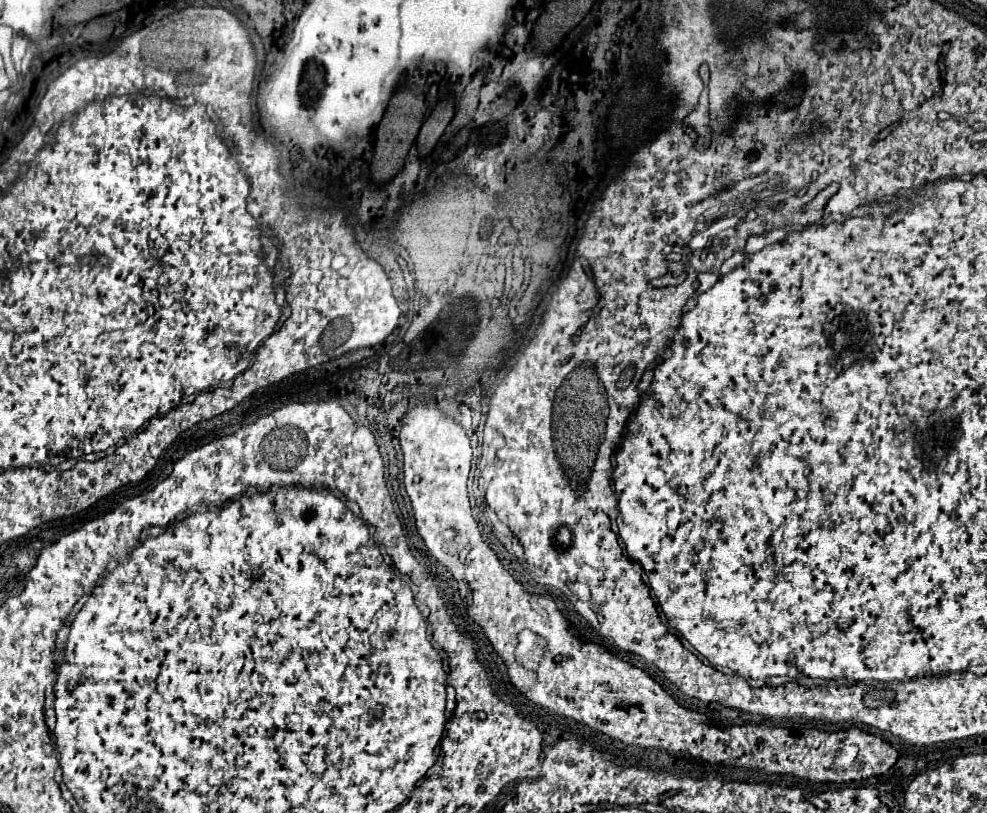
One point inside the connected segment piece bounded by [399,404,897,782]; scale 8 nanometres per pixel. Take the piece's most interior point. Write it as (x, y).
(556, 670)

